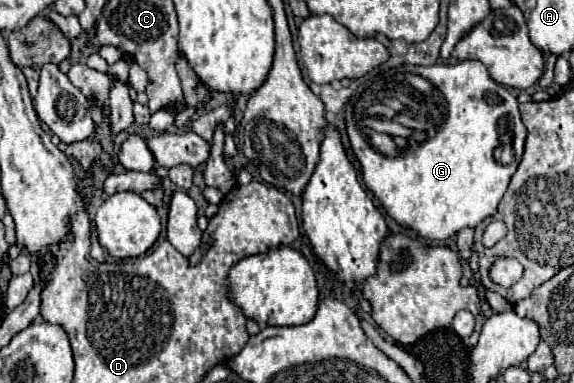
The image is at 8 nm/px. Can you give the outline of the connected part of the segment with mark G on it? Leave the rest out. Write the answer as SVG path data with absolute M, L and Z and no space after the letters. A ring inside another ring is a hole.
M463 60L451 66L403 64L367 76L365 82L357 86L345 104L345 124L353 154L361 164L363 182L383 204L385 212L399 226L415 230L421 238L447 240L463 228L475 228L497 212L497 204L521 162L527 136L517 106L519 102L513 92L493 82L487 68L477 60ZM379 134L391 136L397 144L397 154L385 152L385 146L379 144ZM507 144L513 148L515 160L511 164L501 164L495 152Z

